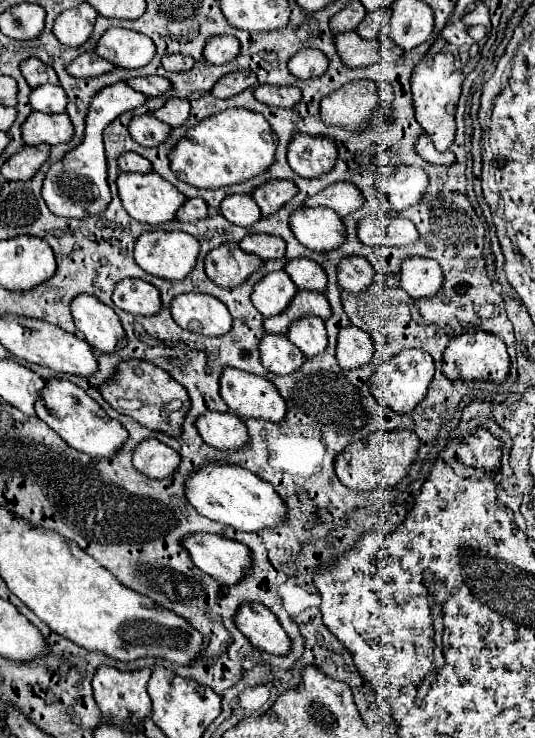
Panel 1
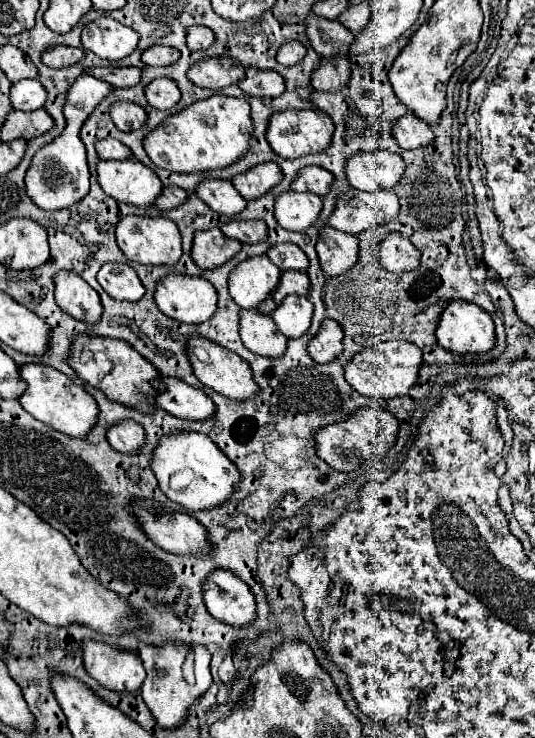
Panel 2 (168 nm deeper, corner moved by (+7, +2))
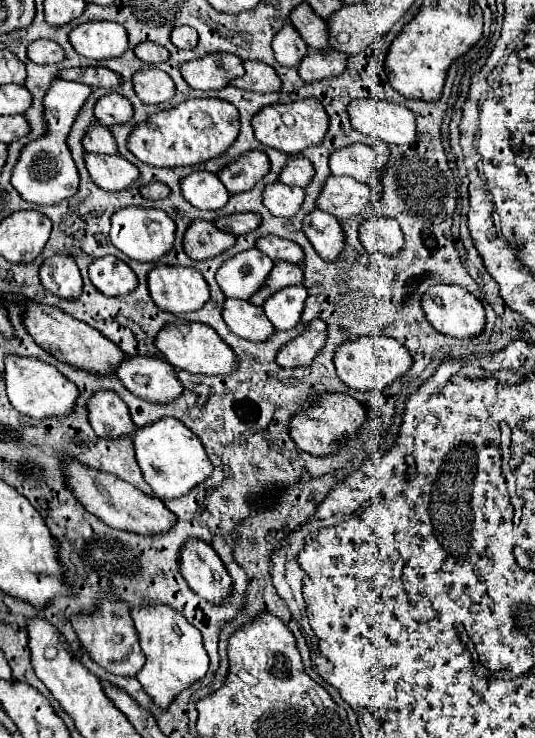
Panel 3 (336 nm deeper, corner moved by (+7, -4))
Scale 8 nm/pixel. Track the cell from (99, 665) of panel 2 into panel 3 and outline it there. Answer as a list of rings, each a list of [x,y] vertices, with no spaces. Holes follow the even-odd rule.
[[[109,596],[109,598],[101,600],[99,610],[93,616],[77,614],[71,618],[71,624],[73,624],[73,630],[77,632],[77,638],[81,640],[81,646],[91,656],[91,660],[97,662],[101,668],[105,668],[109,674],[137,676],[137,672],[143,668],[145,658],[143,658],[141,648],[139,648],[137,630],[133,628],[133,620],[129,616],[129,610],[125,608],[125,604],[117,602],[117,598],[111,600],[111,596]],[[117,634],[123,638],[119,644],[115,642]]]

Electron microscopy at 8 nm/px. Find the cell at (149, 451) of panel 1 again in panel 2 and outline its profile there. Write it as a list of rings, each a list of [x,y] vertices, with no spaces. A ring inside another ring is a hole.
[[[125,420],[107,428],[107,442],[119,452],[133,452],[145,440],[145,430],[133,420]]]

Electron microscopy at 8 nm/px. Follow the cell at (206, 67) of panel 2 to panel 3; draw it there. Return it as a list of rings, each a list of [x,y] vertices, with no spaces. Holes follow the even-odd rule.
[[[215,54],[181,64],[181,74],[185,82],[197,90],[221,90],[231,80],[231,76],[223,70],[223,66],[217,64]]]

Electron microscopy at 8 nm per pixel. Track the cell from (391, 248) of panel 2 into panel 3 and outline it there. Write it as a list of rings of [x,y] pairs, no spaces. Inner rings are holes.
[[[371,218],[359,226],[359,238],[369,252],[379,252],[385,256],[399,256],[405,238],[399,224],[391,218]]]

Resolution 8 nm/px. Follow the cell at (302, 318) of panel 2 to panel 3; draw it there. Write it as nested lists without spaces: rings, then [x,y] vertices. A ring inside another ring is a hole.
[[[289,286],[281,292],[273,294],[263,310],[265,316],[271,320],[275,330],[291,330],[301,322],[301,312],[305,308],[307,290],[303,286]]]

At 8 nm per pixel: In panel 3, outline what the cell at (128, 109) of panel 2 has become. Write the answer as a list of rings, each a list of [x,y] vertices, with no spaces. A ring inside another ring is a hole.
[[[111,92],[95,104],[95,116],[103,126],[127,124],[133,120],[133,106],[121,94]]]

